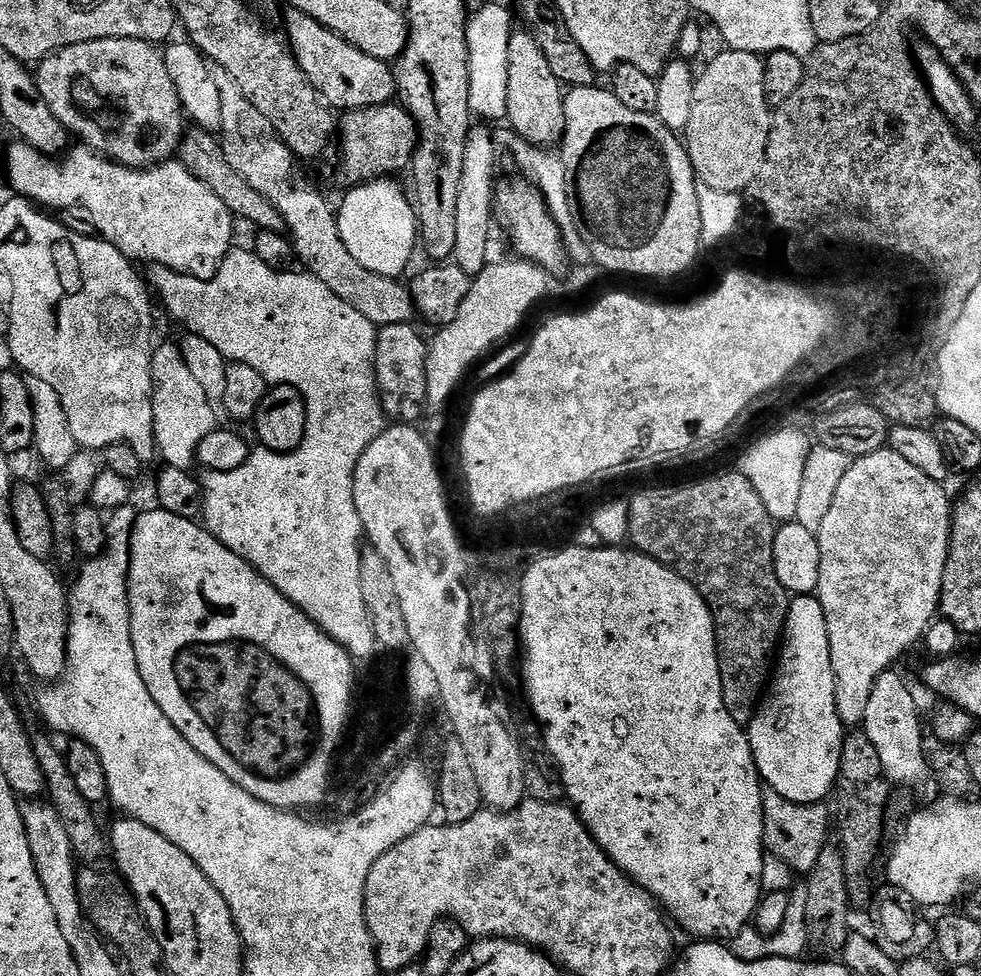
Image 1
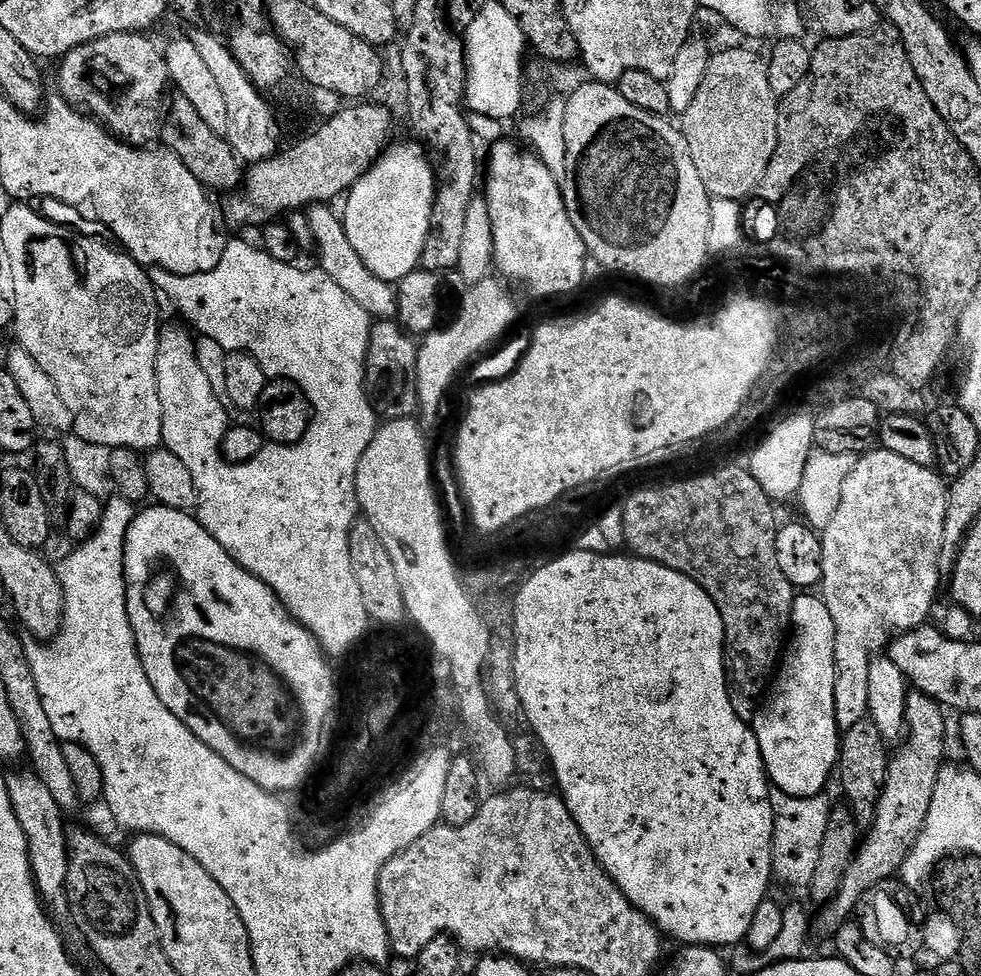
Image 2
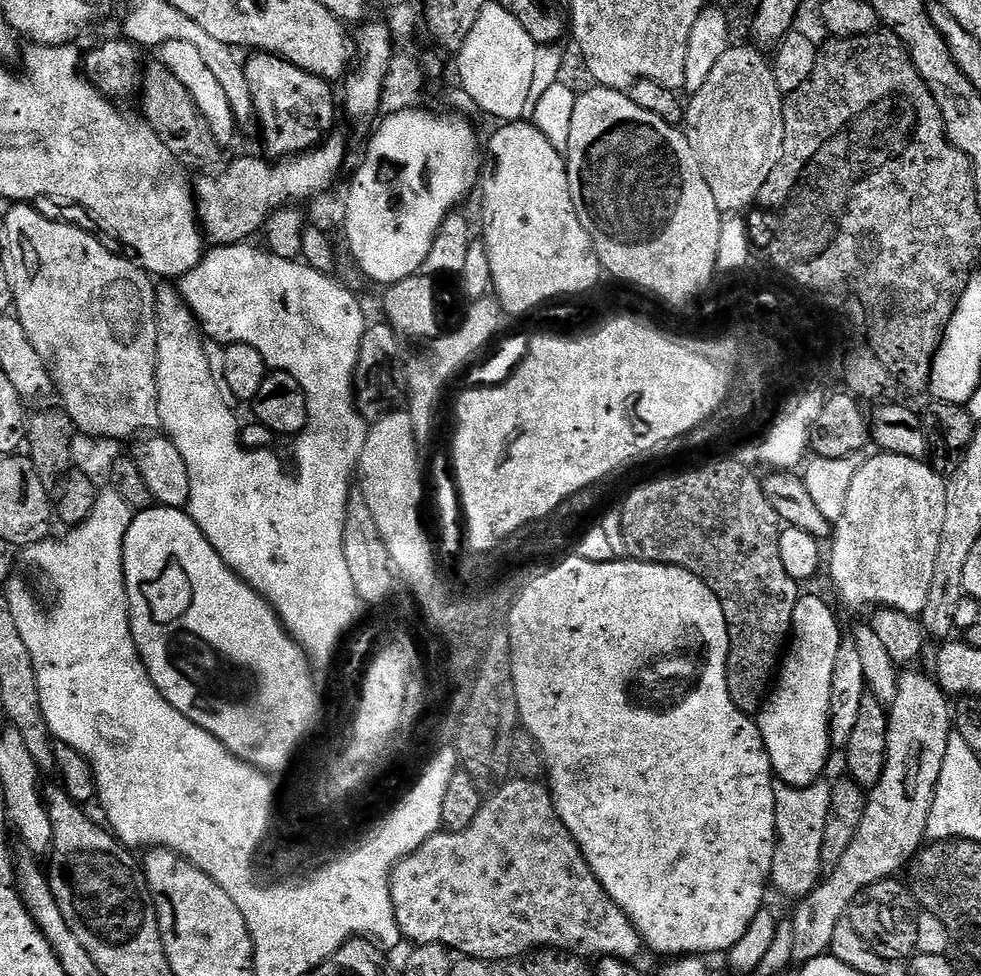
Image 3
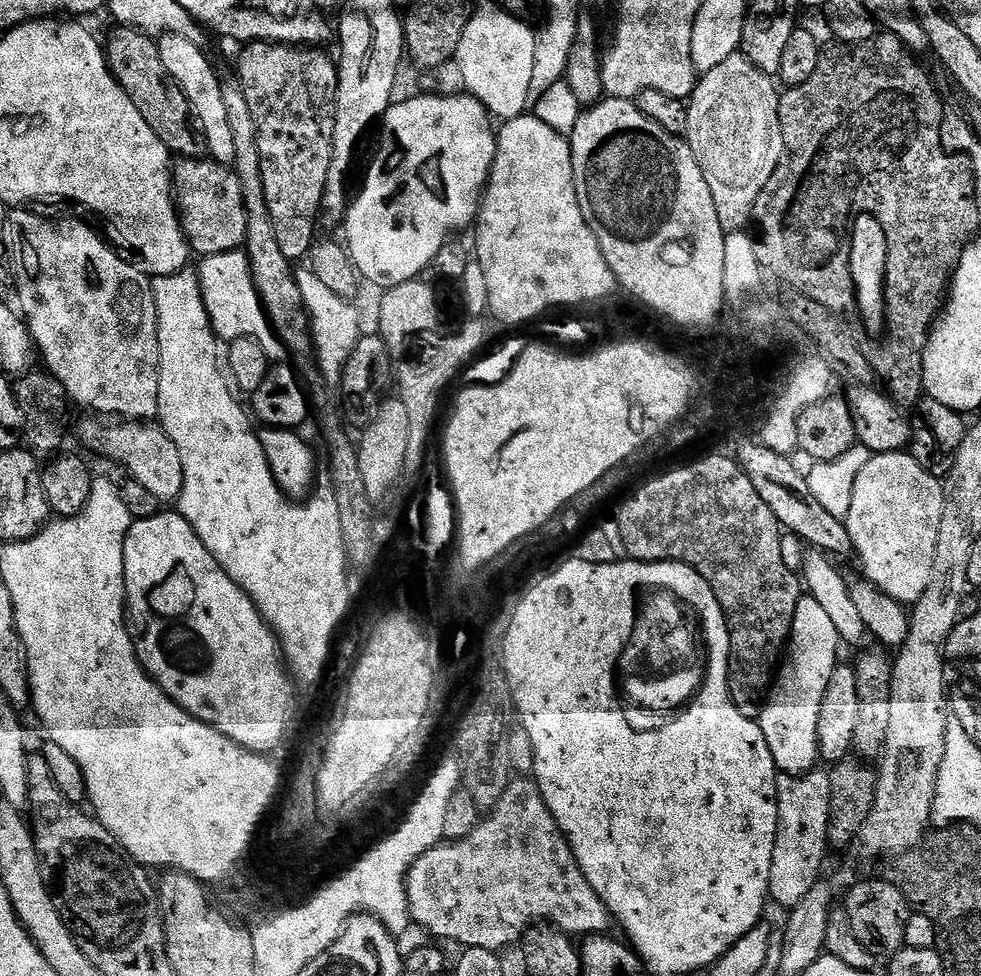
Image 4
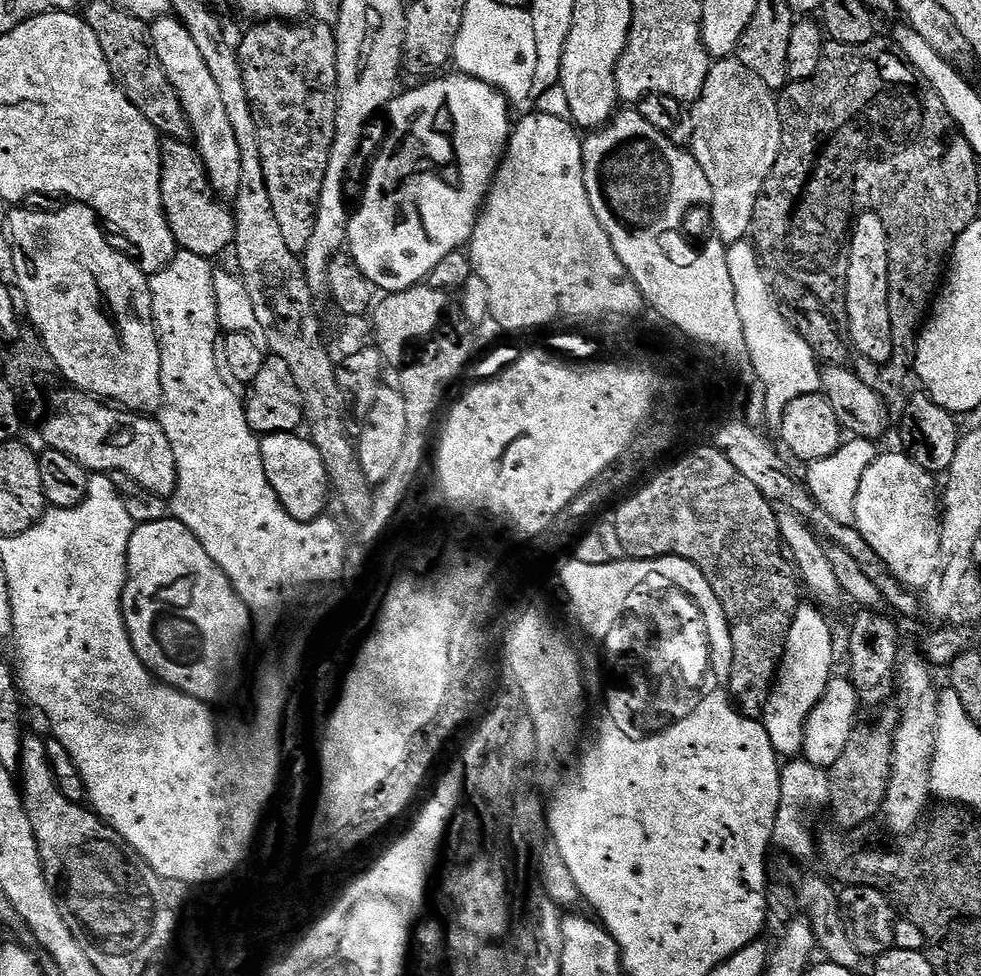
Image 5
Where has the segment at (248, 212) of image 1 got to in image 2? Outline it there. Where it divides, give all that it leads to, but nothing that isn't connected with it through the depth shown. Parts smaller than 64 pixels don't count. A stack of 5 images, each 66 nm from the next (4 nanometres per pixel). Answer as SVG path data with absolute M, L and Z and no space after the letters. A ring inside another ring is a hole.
M179 94L171 97L164 117L162 140L163 143L168 143L165 144L167 151L173 152L186 166L186 170L190 170L190 174L194 174L194 178L198 178L198 182L213 193L232 194L241 187L241 160L236 157L235 150L228 145L227 139L221 133L210 130L210 126L206 126L198 110L194 110L190 98Z

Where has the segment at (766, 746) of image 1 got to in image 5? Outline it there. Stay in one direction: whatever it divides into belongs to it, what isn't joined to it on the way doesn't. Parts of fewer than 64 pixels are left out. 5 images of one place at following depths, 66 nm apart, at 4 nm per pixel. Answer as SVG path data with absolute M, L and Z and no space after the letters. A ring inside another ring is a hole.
M801 603L790 622L784 657L776 672L776 682L772 685L772 693L762 717L764 729L766 734L770 734L770 742L777 757L796 758L803 753L806 722L810 718L810 710L818 706L822 694L826 694L826 686L832 681L832 659L835 656L832 628L828 625L827 618L814 605Z

